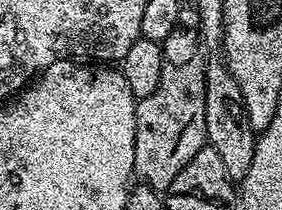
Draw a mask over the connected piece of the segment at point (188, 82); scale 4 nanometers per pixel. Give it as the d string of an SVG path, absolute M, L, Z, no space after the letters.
M178 24L171 32L171 36L167 36L167 40L161 43L161 51L163 52L163 76L159 76L159 88L155 88L155 92L151 92L151 96L140 99L137 102L137 111L135 112L135 164L133 165L133 172L144 185L150 186L158 192L168 191L171 180L175 180L175 176L179 176L179 172L183 172L187 160L191 160L191 156L195 156L195 152L199 152L199 148L203 148L207 144L205 136L207 132L207 116L205 115L205 64L207 58L203 53L201 35L197 33L196 25L185 25Z

